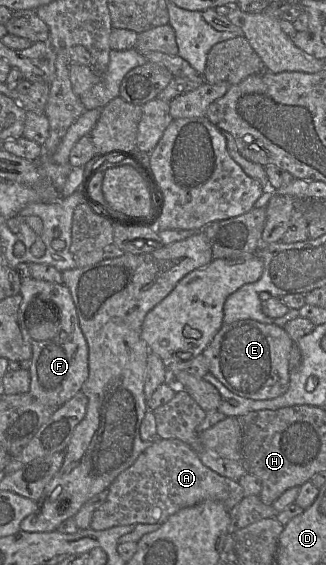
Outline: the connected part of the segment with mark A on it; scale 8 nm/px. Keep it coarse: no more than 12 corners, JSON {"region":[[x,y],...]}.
{"region":[[157,438],[108,487],[90,528],[164,523],[243,487]]}

